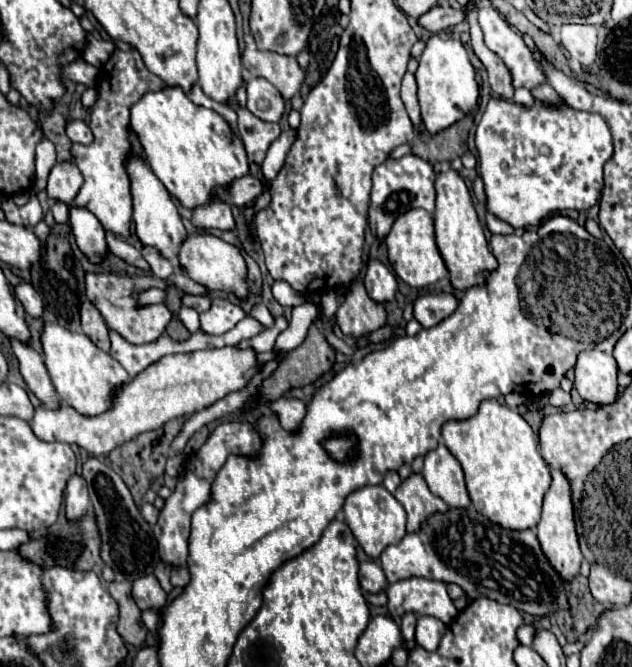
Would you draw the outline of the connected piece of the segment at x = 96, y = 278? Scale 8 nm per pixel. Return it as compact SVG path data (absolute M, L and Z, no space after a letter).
M98 271L98 273L88 273L85 276L85 292L89 301L96 305L96 309L104 315L108 321L110 329L120 331L120 335L129 343L142 345L156 341L164 331L168 321L172 319L172 313L168 307L162 305L146 305L138 308L135 306L137 295L150 287L167 288L166 281L155 277L128 277L128 275L118 275L110 271Z

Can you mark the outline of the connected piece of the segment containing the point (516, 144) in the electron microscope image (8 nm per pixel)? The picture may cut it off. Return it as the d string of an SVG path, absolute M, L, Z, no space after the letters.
M492 97L476 127L476 147L478 173L484 181L488 211L512 227L528 227L538 225L550 213L562 209L586 211L598 201L604 185L602 169L604 163L612 157L612 135L608 123L598 113L572 109L564 101L542 103L534 99L534 105L528 109L514 101Z

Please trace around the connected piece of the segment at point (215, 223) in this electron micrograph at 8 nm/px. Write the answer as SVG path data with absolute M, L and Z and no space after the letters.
M208 201L208 205L200 205L194 209L192 223L196 229L202 229L202 231L210 231L210 229L234 231L236 227L234 205L224 201Z

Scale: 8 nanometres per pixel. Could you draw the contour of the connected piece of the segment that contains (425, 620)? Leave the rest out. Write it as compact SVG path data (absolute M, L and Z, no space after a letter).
M420 615L418 617L418 625L416 625L416 635L414 635L416 637L416 645L424 647L426 651L436 651L444 631L446 631L446 625L440 619Z

